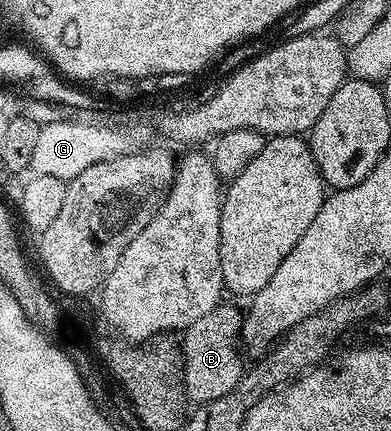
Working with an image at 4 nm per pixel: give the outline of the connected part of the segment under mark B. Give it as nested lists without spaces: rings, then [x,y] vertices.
[[[220,304],[213,308],[211,312],[205,312],[205,316],[201,316],[201,320],[193,320],[193,324],[188,326],[186,330],[181,334],[181,349],[183,352],[183,371],[185,372],[185,384],[187,385],[187,396],[192,403],[206,404],[213,400],[219,399],[220,396],[225,396],[225,392],[233,392],[233,388],[237,388],[237,384],[243,378],[245,373],[245,362],[239,359],[239,350],[241,351],[241,335],[243,332],[243,314],[241,310],[238,310],[235,306],[226,306],[226,304]]]

